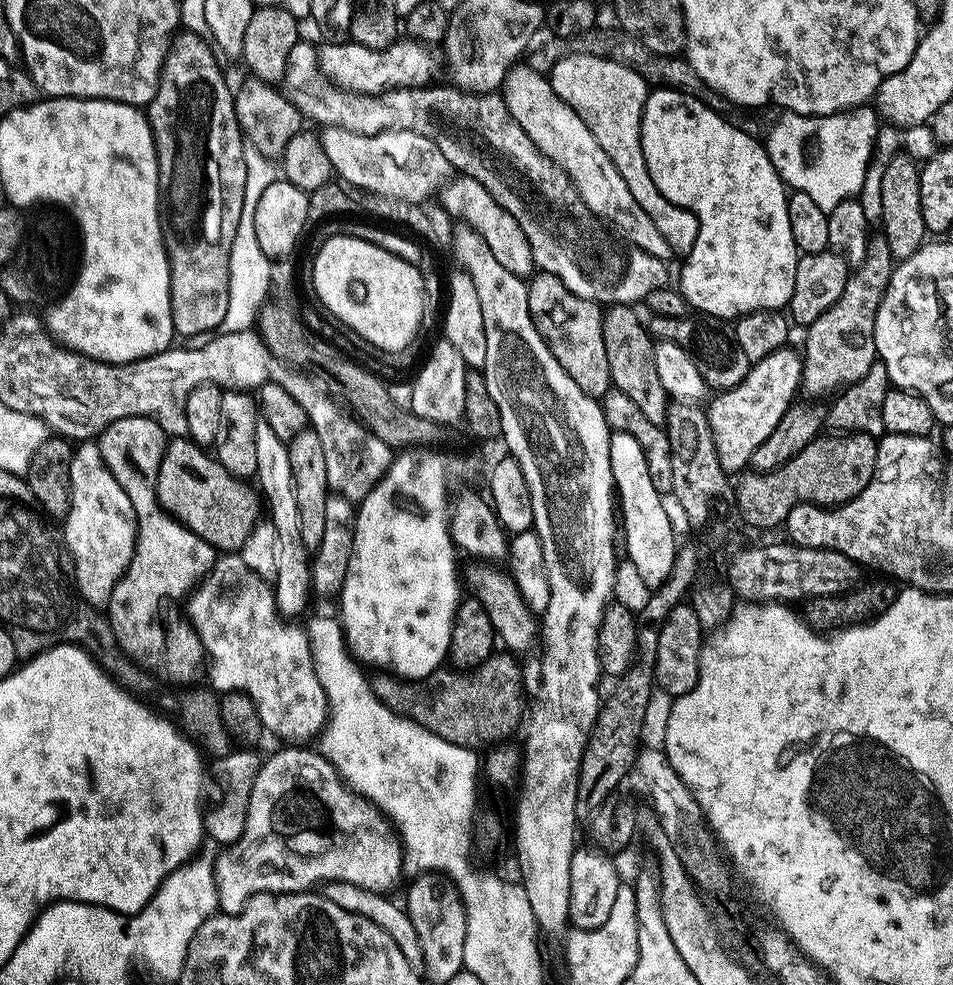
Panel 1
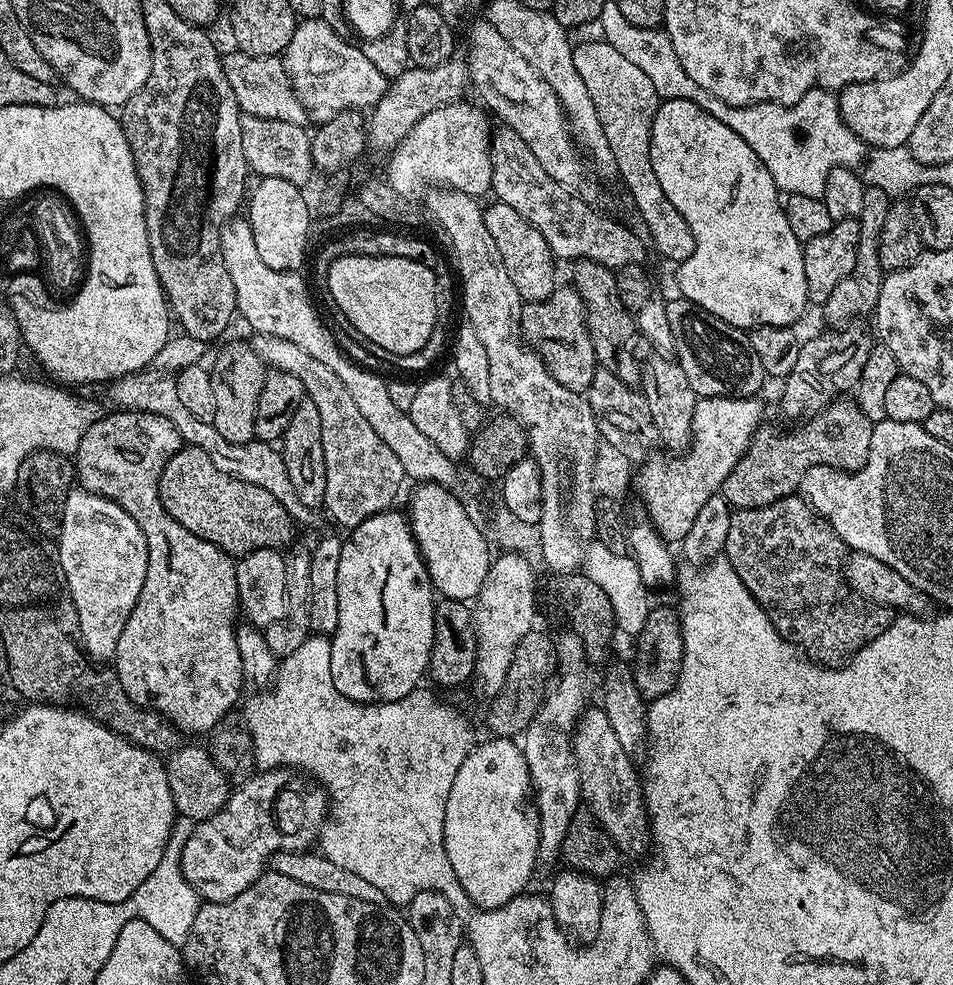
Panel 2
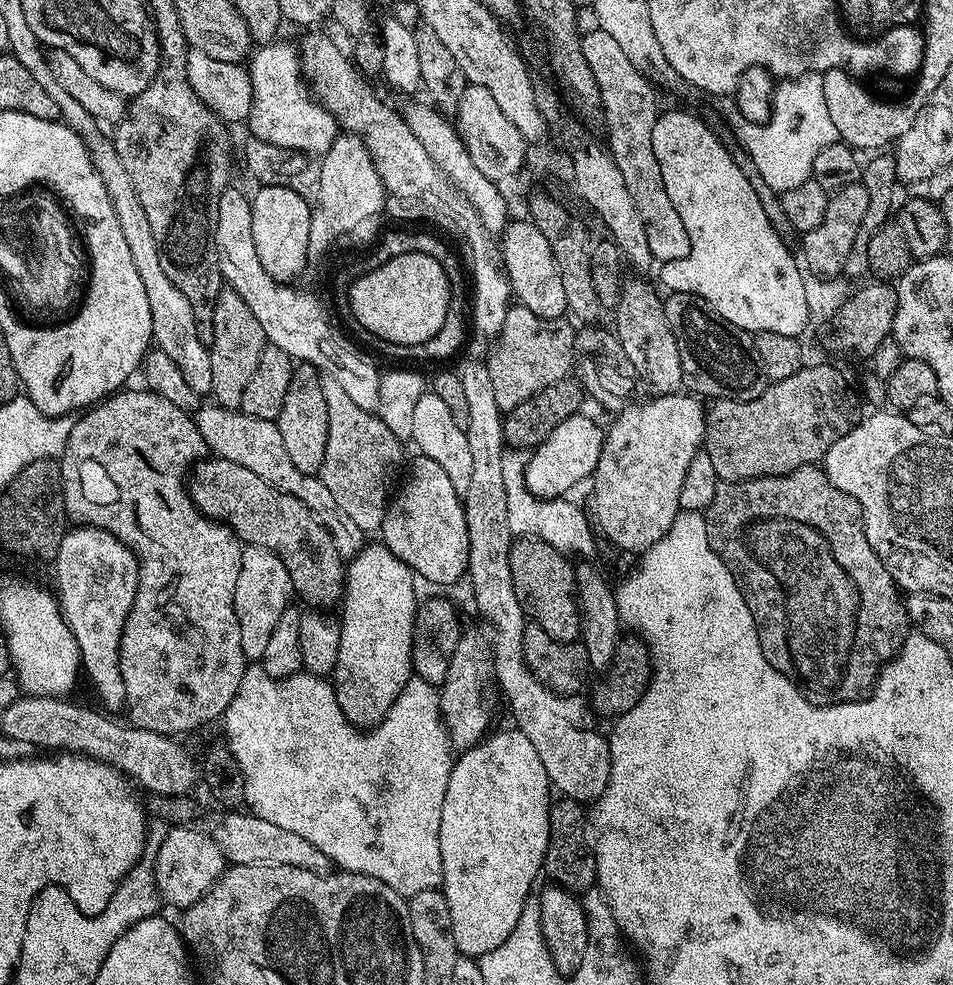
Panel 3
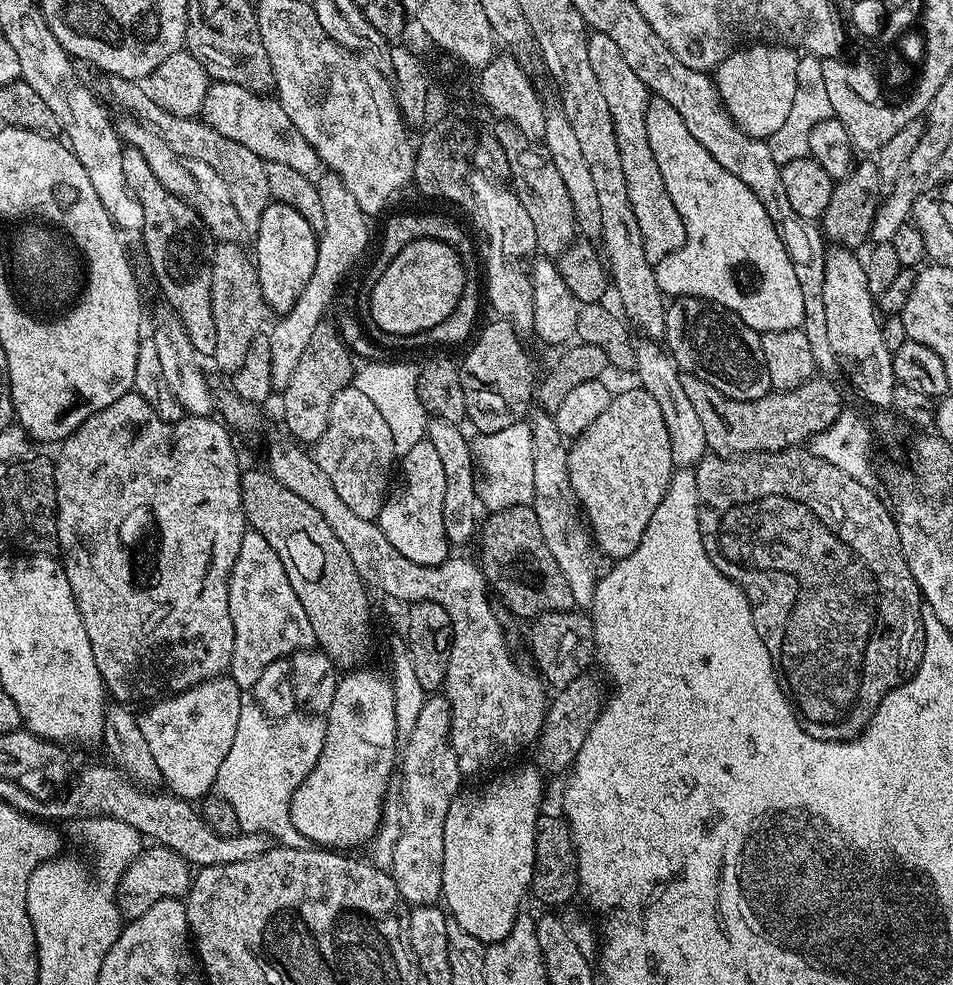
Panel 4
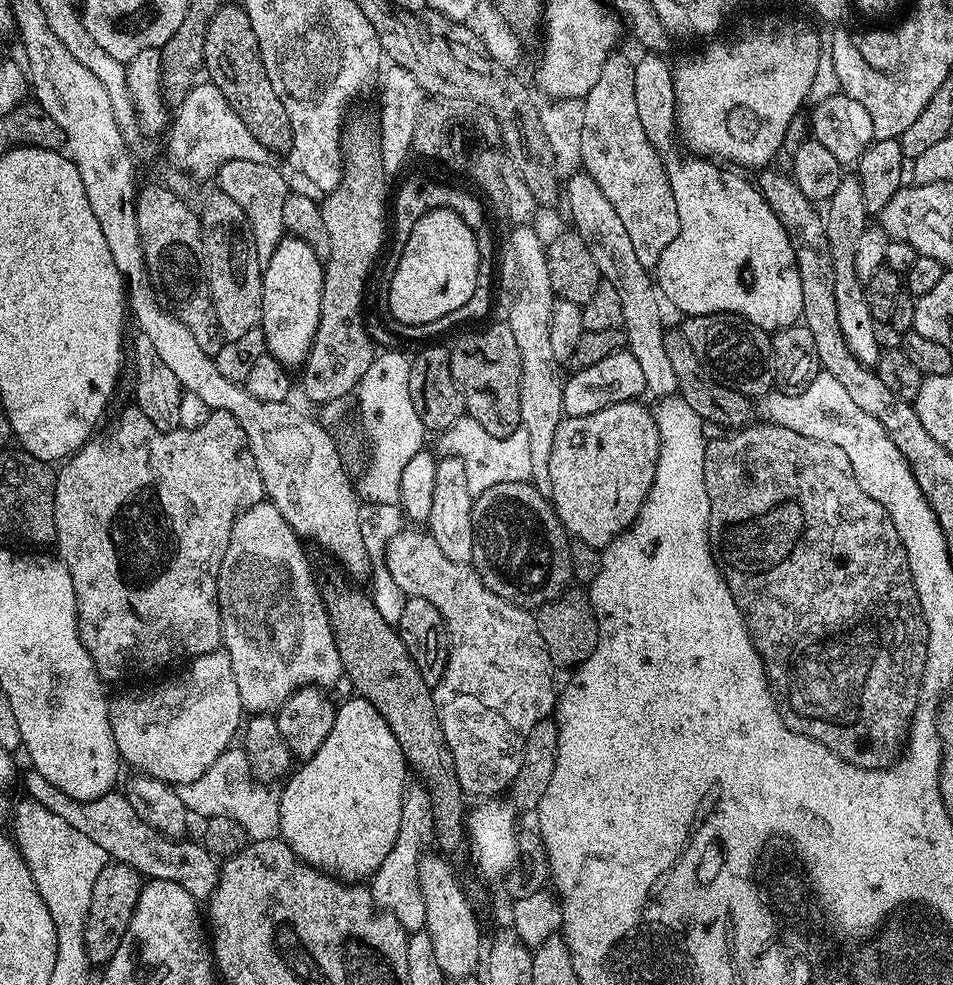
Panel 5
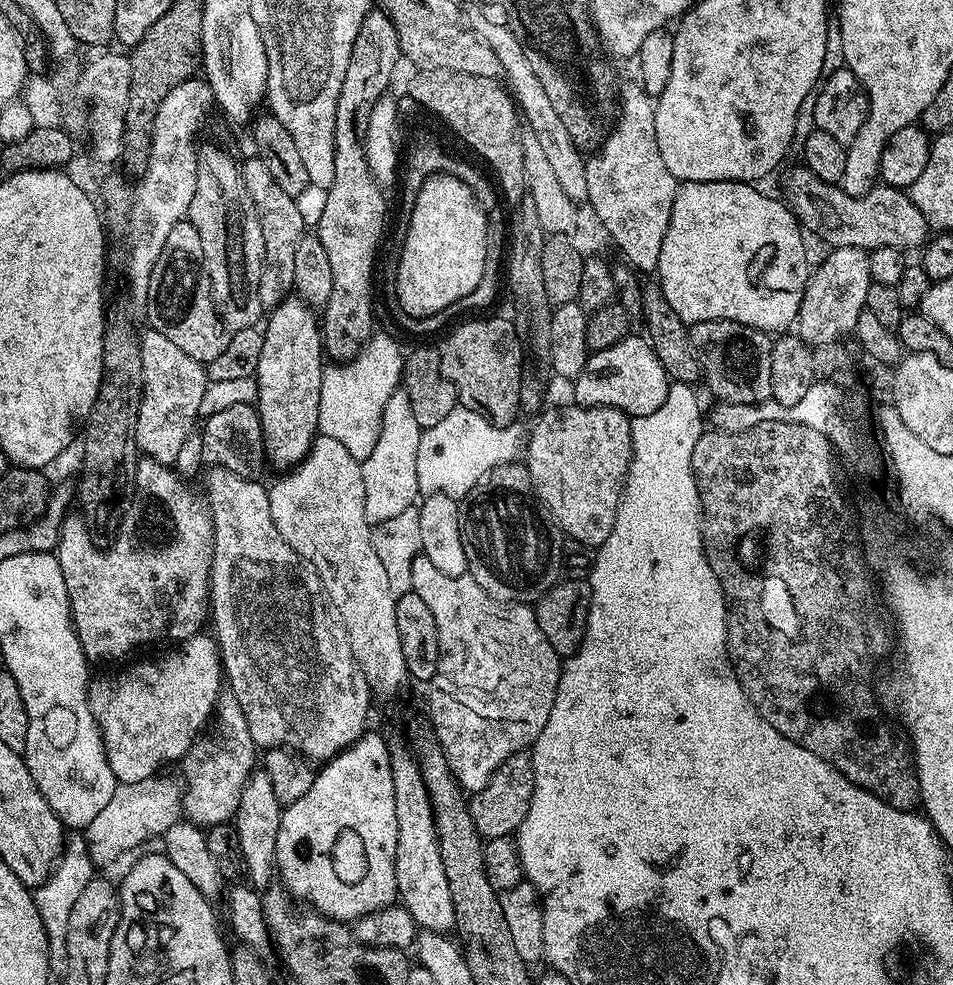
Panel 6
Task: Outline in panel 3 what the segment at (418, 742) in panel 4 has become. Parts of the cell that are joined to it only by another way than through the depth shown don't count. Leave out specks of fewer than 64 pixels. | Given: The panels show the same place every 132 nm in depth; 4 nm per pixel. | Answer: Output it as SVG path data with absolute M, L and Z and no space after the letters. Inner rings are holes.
M472 628L463 633L458 642L458 650L454 650L454 658L450 658L450 670L440 689L440 718L448 737L457 749L463 750L484 739L488 729L488 704L484 701L484 679L489 679L490 661L493 659L490 640L478 629Z

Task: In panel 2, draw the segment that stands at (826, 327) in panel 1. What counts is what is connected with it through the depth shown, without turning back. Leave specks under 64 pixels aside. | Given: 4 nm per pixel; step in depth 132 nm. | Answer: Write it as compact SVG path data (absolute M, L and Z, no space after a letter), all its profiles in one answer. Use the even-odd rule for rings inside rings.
M865 187L862 194L862 214L858 217L860 229L858 230L858 255L854 258L854 270L838 282L837 288L826 298L822 306L824 316L832 326L848 326L853 323L855 316L864 316L875 313L878 294L882 290L885 278L882 262L878 262L878 238L882 234L882 226L886 222L886 214L890 214L894 200L886 194L886 190Z

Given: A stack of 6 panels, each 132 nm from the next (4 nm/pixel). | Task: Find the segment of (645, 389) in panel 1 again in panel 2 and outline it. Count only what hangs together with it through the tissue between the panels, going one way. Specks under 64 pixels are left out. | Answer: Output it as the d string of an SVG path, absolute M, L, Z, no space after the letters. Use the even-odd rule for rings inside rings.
M577 260L572 272L571 287L582 298L588 329L594 342L596 363L601 369L609 371L622 383L636 386L641 383L642 360L636 357L636 318L626 306L622 306L622 298L618 294L616 272L595 264L593 260Z

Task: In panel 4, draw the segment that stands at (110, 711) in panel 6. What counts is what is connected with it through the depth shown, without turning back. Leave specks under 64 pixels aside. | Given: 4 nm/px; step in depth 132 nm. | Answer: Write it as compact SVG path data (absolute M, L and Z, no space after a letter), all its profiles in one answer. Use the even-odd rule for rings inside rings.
M231 675L215 676L212 680L202 682L185 692L169 694L155 702L149 703L143 713L139 713L140 729L158 762L161 781L170 789L173 796L181 796L189 802L199 801L213 791L222 758L230 754L234 742L234 733L238 730L238 714L242 703L242 690L233 682Z

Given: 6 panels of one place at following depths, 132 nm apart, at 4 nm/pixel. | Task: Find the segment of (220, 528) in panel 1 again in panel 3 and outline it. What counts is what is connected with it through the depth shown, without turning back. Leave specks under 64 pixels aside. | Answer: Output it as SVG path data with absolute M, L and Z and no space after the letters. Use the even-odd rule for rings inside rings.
M205 458L200 461L199 464L193 464L191 473L186 481L186 487L188 490L188 497L194 502L196 509L203 515L208 516L211 520L218 520L228 525L229 528L235 532L236 537L239 538L245 545L253 544L254 546L262 546L263 548L269 548L272 552L278 554L278 558L282 558L282 562L286 566L286 570L290 574L292 579L292 591L297 597L301 596L305 600L305 605L311 606L316 610L328 610L331 604L339 605L344 595L344 582L346 579L346 560L345 557L338 554L338 550L334 546L334 538L330 538L330 534L325 530L318 518L312 511L306 507L302 502L298 502L298 498L294 498L294 494L289 492L283 492L278 490L274 486L270 486L270 482L262 482L262 478L258 478L258 474L252 473L248 468L248 464L242 462L239 464L239 459L236 458L224 458L228 460L212 460L213 458Z

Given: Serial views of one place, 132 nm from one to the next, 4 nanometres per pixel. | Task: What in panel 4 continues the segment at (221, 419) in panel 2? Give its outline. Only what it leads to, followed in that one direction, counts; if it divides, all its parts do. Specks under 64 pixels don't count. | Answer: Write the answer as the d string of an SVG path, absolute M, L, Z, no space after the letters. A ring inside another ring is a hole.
M220 242L210 256L210 298L214 310L214 354L211 359L225 374L231 374L242 366L250 351L250 342L261 335L266 305L260 293L256 265L236 242Z

